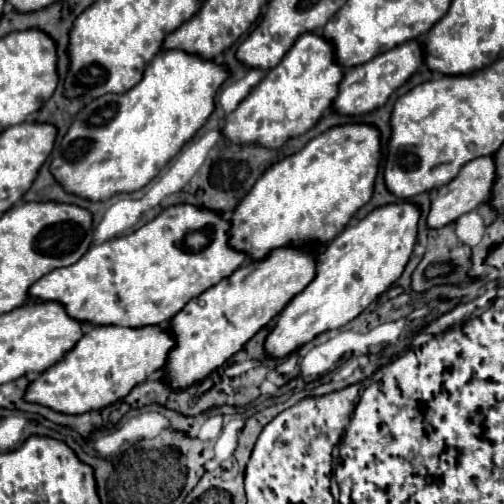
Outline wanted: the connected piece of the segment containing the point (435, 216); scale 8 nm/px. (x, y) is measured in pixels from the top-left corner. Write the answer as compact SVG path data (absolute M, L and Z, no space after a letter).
M480 156L478 160L472 160L470 164L466 164L466 168L462 168L462 172L450 184L438 188L432 194L432 210L428 214L428 226L430 228L442 228L442 226L458 220L462 214L478 208L480 204L484 204L490 198L494 182L496 182L494 156Z

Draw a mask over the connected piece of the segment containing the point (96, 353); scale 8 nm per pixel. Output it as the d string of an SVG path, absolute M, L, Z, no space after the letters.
M86 326L82 340L58 364L32 380L26 400L64 414L82 414L106 408L108 404L128 396L134 386L148 380L154 372L162 370L174 346L176 338L172 330L162 326Z

